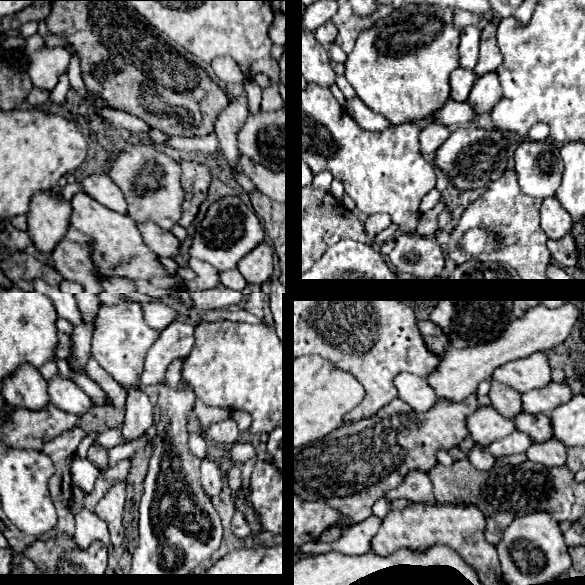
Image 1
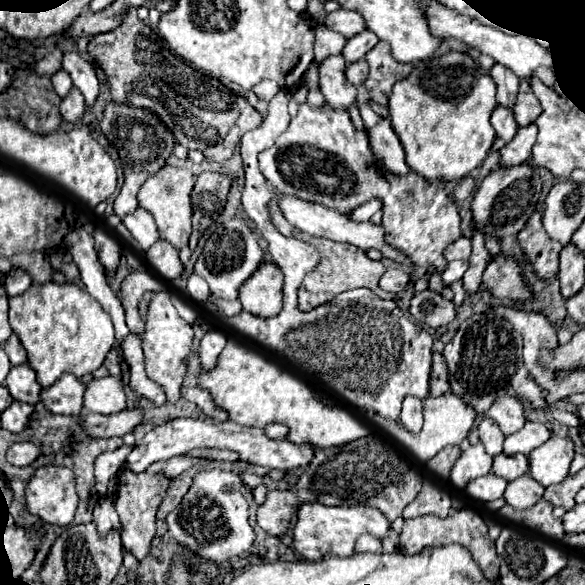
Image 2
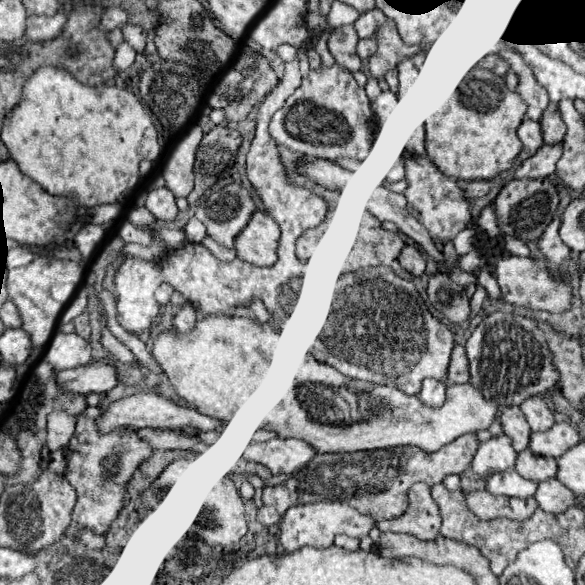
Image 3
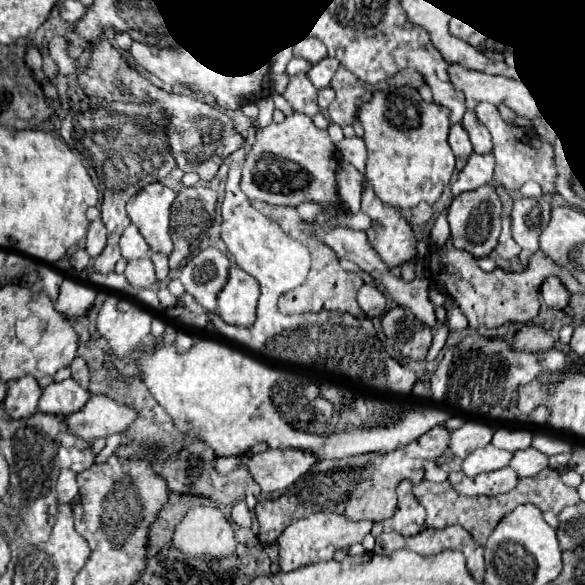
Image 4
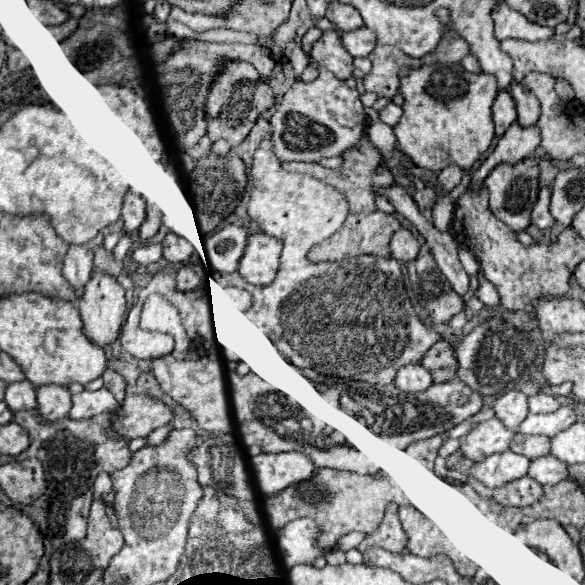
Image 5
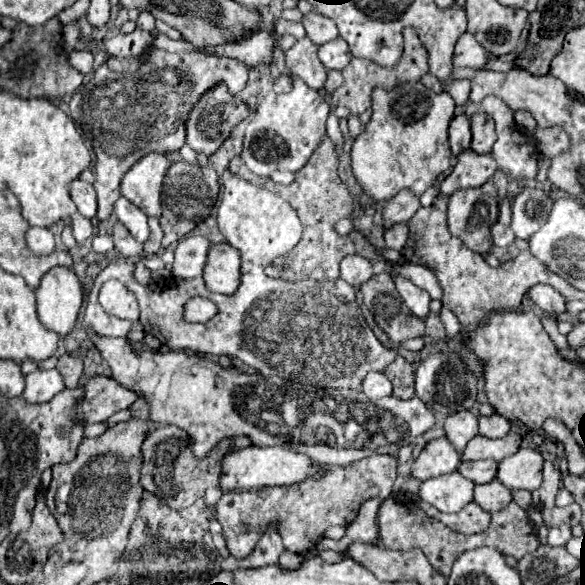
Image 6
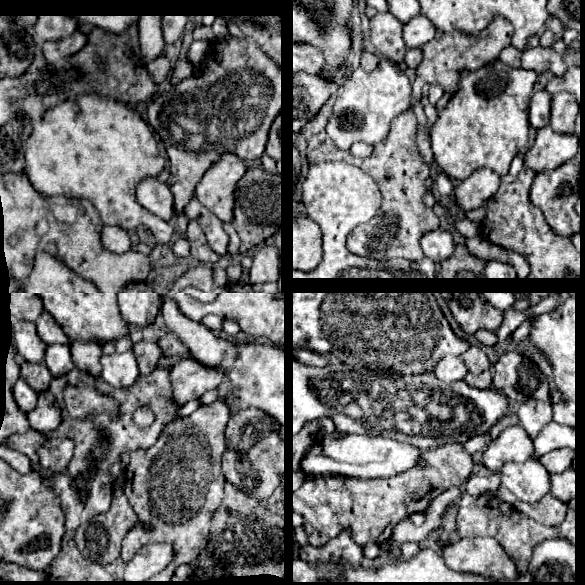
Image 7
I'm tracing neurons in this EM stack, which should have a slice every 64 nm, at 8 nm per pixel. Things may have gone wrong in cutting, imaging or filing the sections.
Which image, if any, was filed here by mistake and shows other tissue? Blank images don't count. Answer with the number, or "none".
none

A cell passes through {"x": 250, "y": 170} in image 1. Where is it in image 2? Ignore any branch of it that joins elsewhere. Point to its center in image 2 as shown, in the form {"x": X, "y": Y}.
{"x": 311, "y": 219}

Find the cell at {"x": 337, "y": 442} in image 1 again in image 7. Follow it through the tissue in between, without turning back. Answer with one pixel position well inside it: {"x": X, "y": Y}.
{"x": 371, "y": 507}

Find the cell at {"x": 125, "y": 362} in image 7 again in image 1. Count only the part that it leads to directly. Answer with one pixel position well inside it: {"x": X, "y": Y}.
{"x": 66, "y": 395}

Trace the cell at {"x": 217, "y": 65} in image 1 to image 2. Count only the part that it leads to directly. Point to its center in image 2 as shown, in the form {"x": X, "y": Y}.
{"x": 266, "y": 90}

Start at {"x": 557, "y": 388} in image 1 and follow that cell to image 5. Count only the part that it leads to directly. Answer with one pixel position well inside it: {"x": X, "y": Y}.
{"x": 538, "y": 424}

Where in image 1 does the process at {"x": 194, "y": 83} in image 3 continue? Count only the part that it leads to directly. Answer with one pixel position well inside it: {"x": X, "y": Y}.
{"x": 70, "y": 258}

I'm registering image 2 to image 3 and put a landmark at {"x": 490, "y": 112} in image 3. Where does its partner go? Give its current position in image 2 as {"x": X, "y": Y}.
{"x": 460, "y": 104}

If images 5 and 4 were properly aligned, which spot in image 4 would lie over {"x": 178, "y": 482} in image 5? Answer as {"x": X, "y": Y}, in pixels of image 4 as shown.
{"x": 149, "y": 488}

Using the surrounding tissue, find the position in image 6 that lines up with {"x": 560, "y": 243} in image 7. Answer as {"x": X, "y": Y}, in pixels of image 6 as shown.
{"x": 478, "y": 267}

